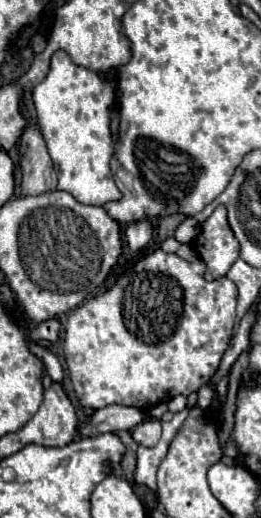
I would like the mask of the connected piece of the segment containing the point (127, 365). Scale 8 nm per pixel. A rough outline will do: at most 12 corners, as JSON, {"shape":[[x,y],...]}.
{"shape":[[161,249],[69,313],[83,407],[209,383],[237,287]]}

